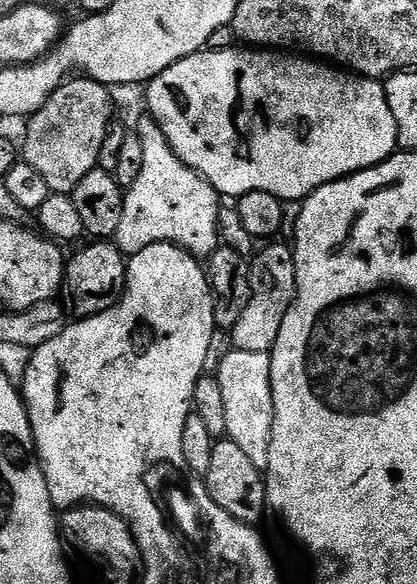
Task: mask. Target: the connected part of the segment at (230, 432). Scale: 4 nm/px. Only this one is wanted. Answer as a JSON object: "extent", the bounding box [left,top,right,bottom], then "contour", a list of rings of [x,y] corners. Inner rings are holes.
{"extent":[215,350,275,467],"contour":[[[232,350],[223,357],[219,369],[215,372],[219,381],[219,393],[223,393],[223,413],[227,417],[225,435],[251,460],[256,467],[269,466],[269,450],[273,436],[273,422],[275,421],[275,401],[273,400],[273,386],[271,385],[272,354],[247,353]]]}

